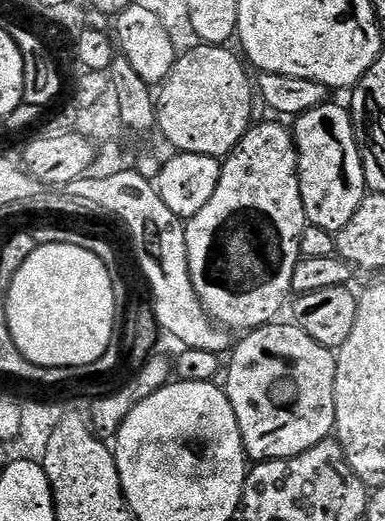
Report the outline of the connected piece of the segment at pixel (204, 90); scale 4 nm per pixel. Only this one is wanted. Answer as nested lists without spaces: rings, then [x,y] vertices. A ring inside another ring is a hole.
[[[201,43],[195,49],[180,52],[175,66],[158,86],[155,101],[157,129],[163,132],[172,150],[223,159],[234,151],[252,127],[253,81],[247,78],[249,69],[240,54],[229,50],[222,45]]]

